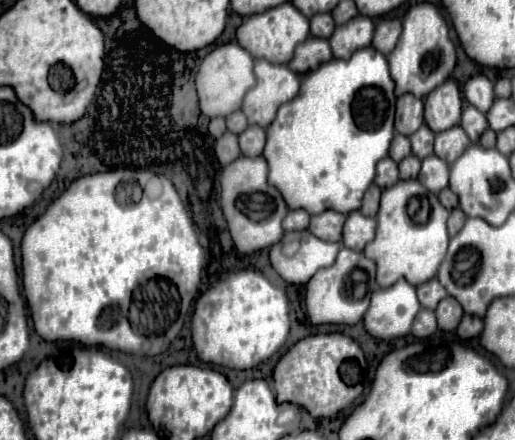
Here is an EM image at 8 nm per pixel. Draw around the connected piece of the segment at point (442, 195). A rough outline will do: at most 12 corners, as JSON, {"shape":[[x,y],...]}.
{"shape":[[442,189],[438,199],[448,211],[458,207],[458,197]]}

